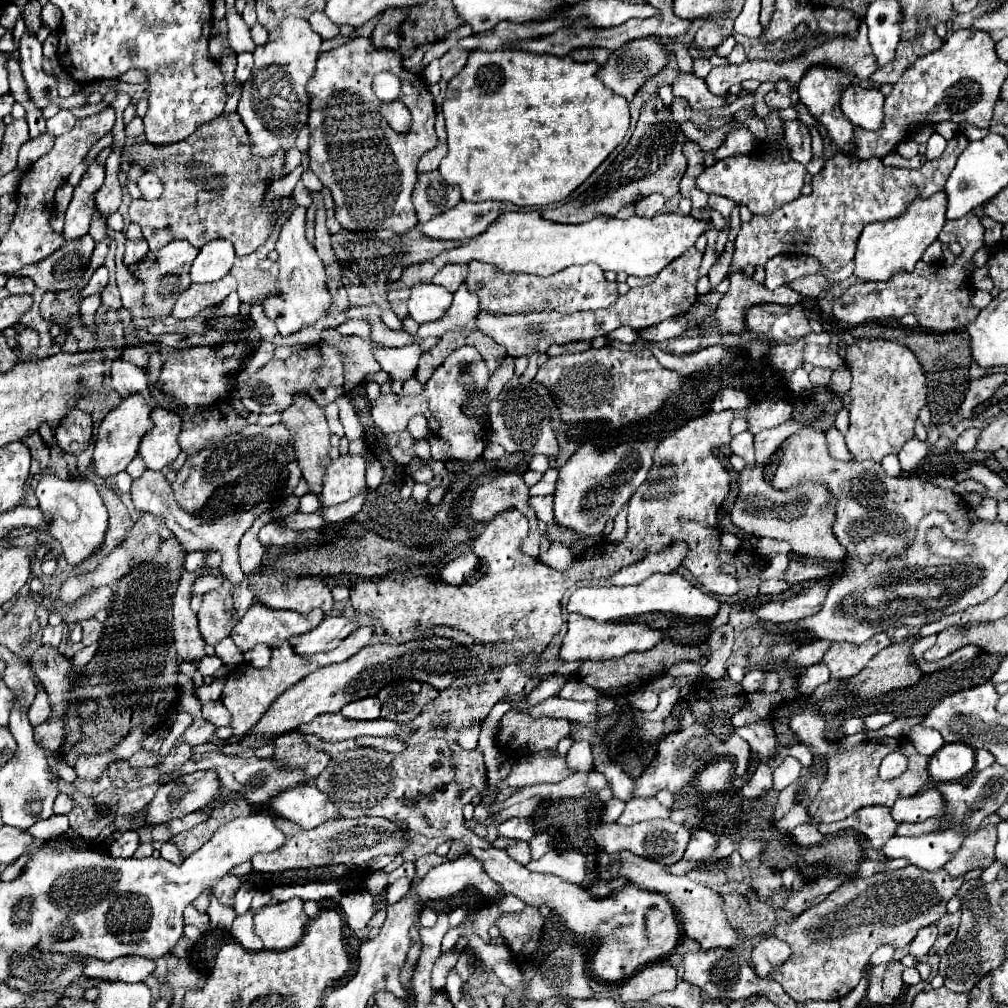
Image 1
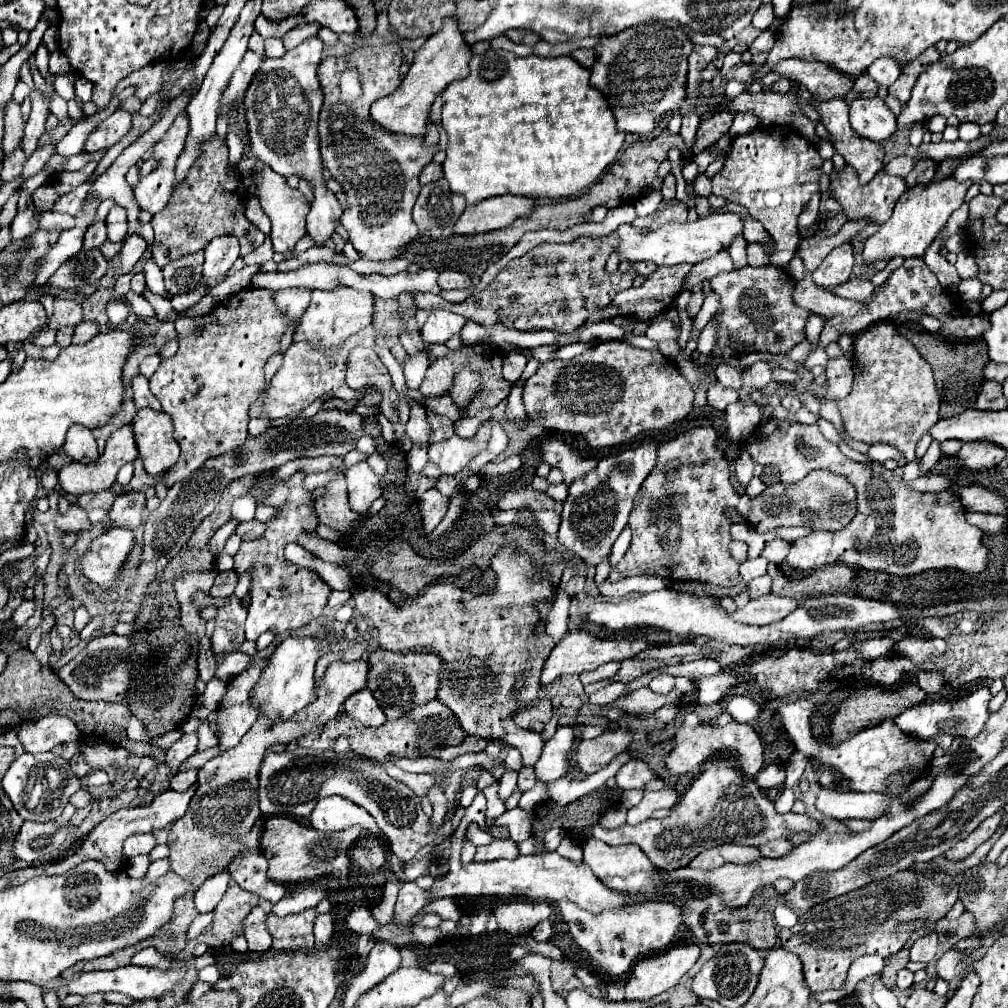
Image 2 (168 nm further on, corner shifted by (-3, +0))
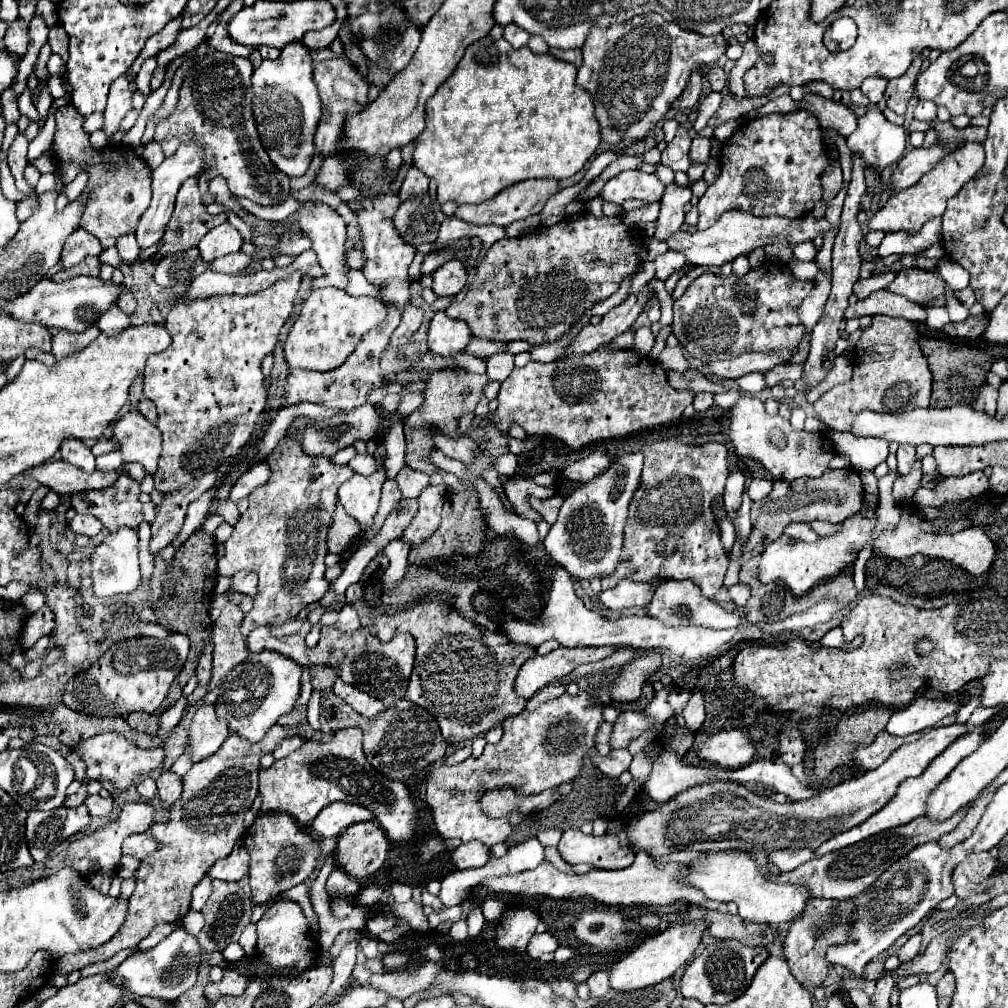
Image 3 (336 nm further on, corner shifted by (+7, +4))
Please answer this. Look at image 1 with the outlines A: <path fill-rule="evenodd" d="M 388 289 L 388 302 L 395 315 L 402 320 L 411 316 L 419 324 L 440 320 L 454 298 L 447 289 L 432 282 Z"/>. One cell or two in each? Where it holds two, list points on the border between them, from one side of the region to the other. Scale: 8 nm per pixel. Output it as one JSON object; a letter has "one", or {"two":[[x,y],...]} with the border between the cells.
{"A":{"two":[[410,288],[407,297],[408,315]]}}

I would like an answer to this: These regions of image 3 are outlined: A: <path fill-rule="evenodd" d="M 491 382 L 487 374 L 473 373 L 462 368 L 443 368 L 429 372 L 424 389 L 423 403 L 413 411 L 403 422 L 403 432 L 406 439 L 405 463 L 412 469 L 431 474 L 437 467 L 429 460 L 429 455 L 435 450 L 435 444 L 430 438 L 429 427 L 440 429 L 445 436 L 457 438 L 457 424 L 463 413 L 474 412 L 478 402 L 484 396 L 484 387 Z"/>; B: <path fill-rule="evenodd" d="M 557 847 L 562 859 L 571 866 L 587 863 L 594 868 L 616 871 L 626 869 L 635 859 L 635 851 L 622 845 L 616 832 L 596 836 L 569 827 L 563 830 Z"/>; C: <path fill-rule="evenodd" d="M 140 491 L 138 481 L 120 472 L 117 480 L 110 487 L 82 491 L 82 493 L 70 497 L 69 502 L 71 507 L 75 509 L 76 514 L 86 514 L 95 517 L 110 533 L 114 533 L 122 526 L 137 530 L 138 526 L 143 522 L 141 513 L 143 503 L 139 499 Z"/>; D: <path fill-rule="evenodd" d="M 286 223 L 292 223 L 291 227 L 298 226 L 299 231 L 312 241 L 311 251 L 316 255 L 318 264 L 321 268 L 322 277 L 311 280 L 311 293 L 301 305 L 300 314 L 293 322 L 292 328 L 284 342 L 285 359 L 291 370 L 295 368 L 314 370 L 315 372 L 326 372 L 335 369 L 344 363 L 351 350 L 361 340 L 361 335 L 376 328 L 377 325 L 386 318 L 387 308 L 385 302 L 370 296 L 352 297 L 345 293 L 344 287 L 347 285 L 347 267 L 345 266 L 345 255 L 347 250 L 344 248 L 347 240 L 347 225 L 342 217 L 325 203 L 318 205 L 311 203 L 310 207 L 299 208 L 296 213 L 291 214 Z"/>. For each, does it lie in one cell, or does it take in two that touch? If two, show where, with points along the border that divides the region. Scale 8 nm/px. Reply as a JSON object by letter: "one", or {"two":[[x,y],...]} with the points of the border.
{"A":"one","B":"one","C":"one","D":{"two":[[343,289],[335,286],[323,286],[311,290]]}}

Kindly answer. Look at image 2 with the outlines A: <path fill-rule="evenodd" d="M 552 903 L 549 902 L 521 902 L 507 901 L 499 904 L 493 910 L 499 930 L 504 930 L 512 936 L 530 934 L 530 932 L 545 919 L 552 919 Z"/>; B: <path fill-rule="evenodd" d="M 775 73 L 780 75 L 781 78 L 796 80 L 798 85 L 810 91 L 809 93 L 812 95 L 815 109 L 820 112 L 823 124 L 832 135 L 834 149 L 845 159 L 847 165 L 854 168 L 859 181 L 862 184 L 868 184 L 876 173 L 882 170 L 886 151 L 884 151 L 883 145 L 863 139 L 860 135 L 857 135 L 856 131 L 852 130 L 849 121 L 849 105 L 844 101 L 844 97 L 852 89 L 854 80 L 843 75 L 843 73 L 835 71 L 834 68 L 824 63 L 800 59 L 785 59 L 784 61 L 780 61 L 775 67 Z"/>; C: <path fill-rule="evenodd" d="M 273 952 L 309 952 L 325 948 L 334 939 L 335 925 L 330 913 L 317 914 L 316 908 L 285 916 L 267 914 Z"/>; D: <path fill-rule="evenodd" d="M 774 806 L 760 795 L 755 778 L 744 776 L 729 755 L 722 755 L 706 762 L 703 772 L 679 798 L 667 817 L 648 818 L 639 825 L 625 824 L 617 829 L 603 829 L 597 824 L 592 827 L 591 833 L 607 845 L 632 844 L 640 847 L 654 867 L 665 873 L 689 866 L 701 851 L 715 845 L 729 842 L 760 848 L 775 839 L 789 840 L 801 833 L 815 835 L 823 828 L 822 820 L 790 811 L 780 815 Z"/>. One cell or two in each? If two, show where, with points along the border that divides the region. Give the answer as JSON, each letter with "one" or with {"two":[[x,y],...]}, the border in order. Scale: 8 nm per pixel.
{"A":"one","B":{"two":[[843,98],[828,99],[813,99]]},"C":{"two":[[317,914],[312,927],[313,945],[315,947]]},"D":"one"}

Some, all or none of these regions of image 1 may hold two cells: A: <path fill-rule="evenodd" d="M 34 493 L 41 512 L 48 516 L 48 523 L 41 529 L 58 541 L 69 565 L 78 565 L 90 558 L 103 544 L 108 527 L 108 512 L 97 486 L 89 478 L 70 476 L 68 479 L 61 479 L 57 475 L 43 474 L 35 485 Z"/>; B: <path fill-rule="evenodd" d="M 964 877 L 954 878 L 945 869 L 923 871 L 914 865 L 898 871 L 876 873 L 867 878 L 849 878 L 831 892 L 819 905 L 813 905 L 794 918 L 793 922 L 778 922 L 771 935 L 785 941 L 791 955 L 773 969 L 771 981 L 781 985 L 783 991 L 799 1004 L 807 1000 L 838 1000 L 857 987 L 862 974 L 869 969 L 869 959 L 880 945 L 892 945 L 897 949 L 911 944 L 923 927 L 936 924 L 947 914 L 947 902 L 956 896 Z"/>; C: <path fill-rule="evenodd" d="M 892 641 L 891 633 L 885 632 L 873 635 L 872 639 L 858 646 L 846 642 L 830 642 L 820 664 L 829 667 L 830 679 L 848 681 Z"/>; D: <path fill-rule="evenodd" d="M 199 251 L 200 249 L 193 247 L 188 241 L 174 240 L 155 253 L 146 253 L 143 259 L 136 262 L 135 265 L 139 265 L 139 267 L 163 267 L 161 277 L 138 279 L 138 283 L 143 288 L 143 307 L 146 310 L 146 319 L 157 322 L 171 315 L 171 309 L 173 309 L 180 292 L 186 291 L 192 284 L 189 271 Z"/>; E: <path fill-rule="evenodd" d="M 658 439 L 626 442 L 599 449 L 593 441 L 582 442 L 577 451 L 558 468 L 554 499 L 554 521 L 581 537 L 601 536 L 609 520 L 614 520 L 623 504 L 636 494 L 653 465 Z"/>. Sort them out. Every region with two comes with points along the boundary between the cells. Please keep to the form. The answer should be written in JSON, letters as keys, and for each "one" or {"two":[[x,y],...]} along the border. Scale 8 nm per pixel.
{"A":"one","B":"one","C":"one","D":"one","E":"one"}

